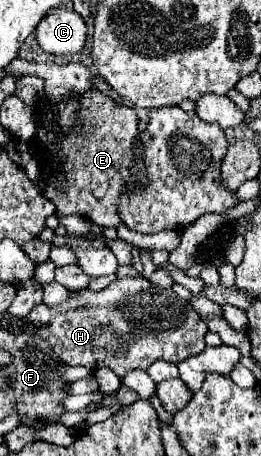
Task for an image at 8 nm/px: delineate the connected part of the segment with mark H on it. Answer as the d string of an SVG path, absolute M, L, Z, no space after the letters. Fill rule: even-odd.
M118 277L102 291L92 289L80 289L72 291L68 301L60 305L46 305L38 303L32 307L32 311L22 317L24 331L30 335L40 335L48 341L54 355L60 359L60 363L66 365L82 365L92 371L100 367L110 367L118 377L124 377L126 373L134 369L148 369L154 361L164 359L170 363L180 363L188 357L198 355L206 343L204 335L208 331L206 323L198 317L194 307L188 301L182 301L172 289L160 289L160 287L148 287L144 289L144 277Z

